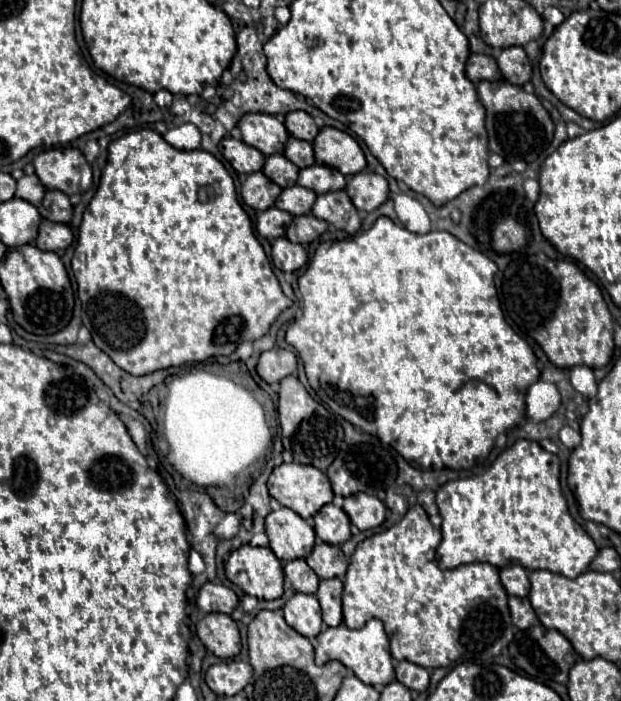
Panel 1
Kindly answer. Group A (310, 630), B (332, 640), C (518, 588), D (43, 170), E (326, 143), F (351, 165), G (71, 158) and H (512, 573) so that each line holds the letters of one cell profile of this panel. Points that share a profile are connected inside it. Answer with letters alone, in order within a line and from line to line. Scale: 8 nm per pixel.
A
B
C H
D G
E F

